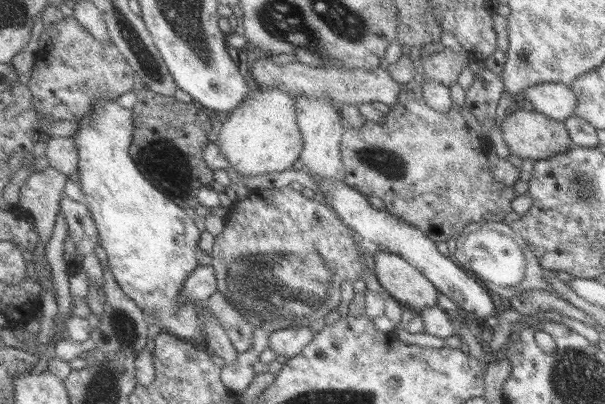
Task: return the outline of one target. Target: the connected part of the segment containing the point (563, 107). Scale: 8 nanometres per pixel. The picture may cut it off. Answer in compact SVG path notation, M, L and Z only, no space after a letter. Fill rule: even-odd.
M543 83L534 85L531 88L526 89L524 92L521 92L521 94L518 94L516 104L525 100L528 100L528 102L532 104L534 111L561 123L574 114L575 96L570 90L570 87L560 83Z

